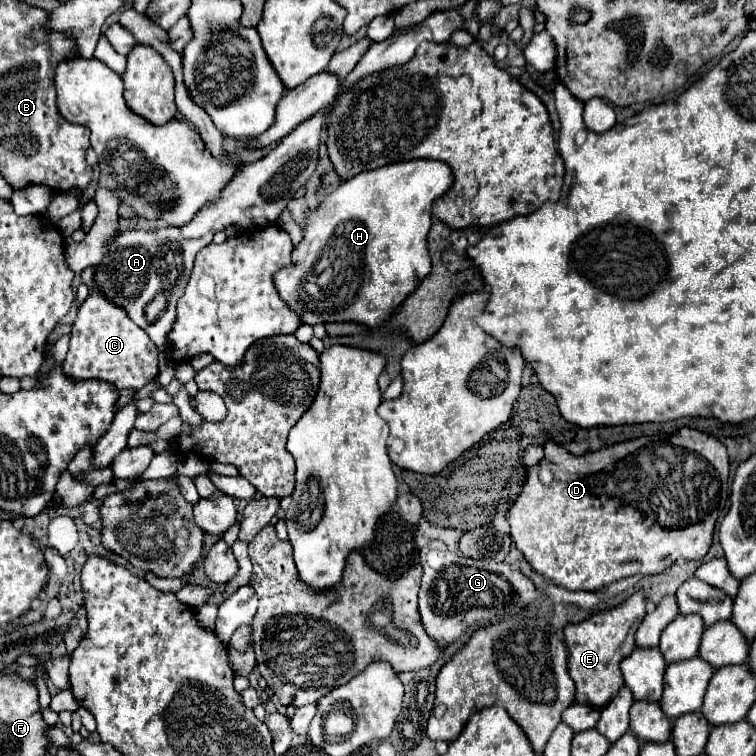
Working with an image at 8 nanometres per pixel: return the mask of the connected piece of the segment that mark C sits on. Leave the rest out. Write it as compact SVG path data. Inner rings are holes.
M93 285L89 297L77 311L63 371L75 379L103 379L117 389L141 389L145 383L155 381L159 371L157 365L157 347L153 347L149 335L129 319L123 307L115 305L97 285Z

